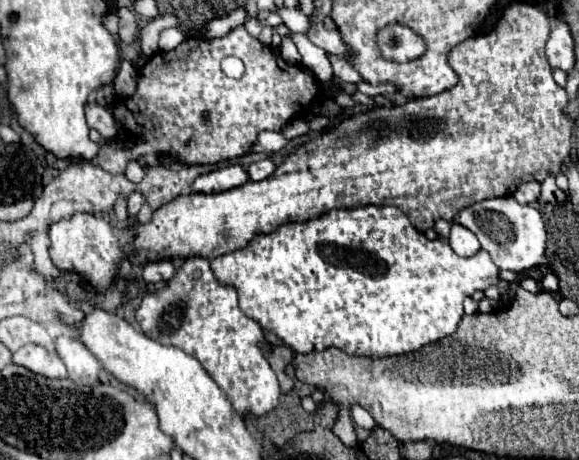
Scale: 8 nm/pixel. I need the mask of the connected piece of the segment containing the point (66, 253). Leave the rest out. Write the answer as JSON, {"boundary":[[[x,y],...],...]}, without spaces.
{"boundary":[[[75,213],[69,219],[51,223],[49,239],[49,257],[57,269],[81,273],[89,277],[89,283],[97,289],[105,289],[111,285],[113,277],[117,275],[117,263],[123,259],[123,249],[105,219],[97,219],[89,213]]]}

